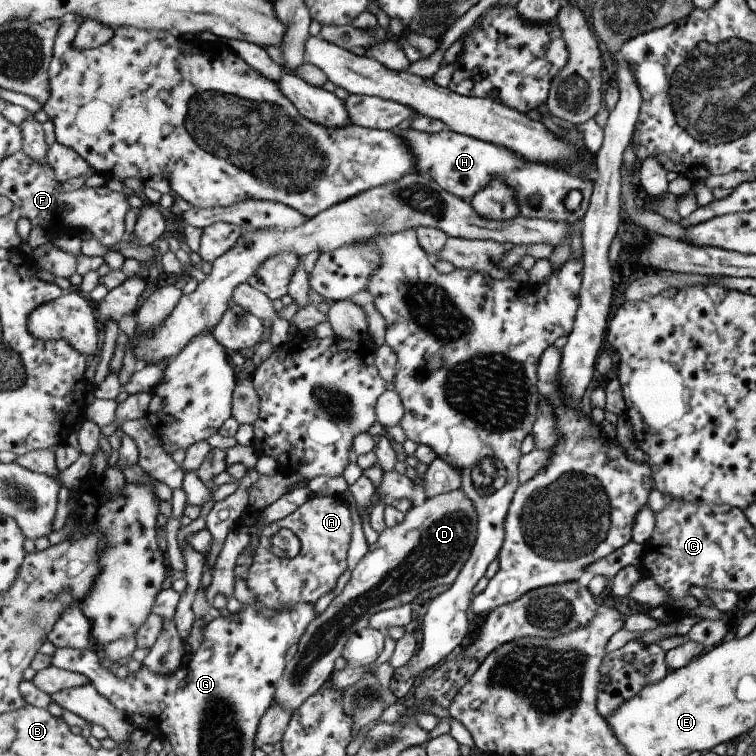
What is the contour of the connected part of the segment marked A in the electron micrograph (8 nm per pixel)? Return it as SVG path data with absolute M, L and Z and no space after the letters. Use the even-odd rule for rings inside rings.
M313 495L287 518L266 525L244 578L254 600L261 602L270 613L278 613L301 602L315 604L325 594L333 592L341 574L347 570L347 550L351 546L355 526L354 513L348 501L334 495ZM281 528L293 530L301 539L301 552L295 558L279 558L271 552L271 538Z

